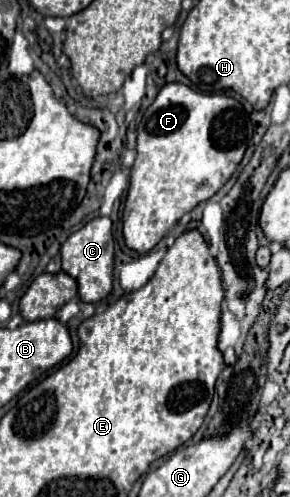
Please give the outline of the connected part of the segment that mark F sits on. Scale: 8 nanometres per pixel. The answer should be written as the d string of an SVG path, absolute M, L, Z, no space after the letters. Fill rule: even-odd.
M165 84L155 102L143 114L137 128L137 158L131 168L131 186L123 210L123 236L131 250L149 252L173 228L173 224L199 202L209 200L235 172L253 136L245 108L227 94L199 94L185 84Z

